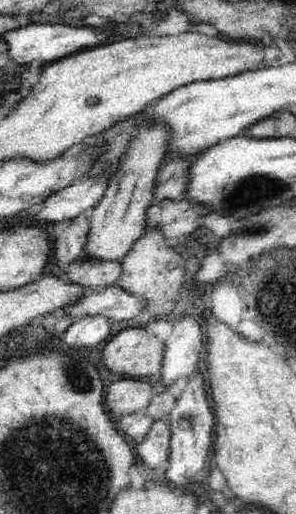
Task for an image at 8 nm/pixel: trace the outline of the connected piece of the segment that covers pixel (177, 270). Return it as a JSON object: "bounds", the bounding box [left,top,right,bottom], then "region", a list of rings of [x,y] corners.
{"bounds":[118,226,188,329],"region":[[[157,226],[146,228],[142,237],[136,239],[121,262],[122,273],[118,279],[118,286],[130,294],[136,294],[138,298],[146,299],[146,304],[148,304],[144,313],[150,315],[150,320],[142,325],[144,329],[150,323],[166,319],[171,311],[166,310],[164,312],[159,308],[170,302],[171,299],[174,301],[185,283],[185,269],[188,267],[186,257],[184,255],[180,257],[172,247],[166,247],[164,236],[165,234],[161,233],[161,229],[157,229]]]}

